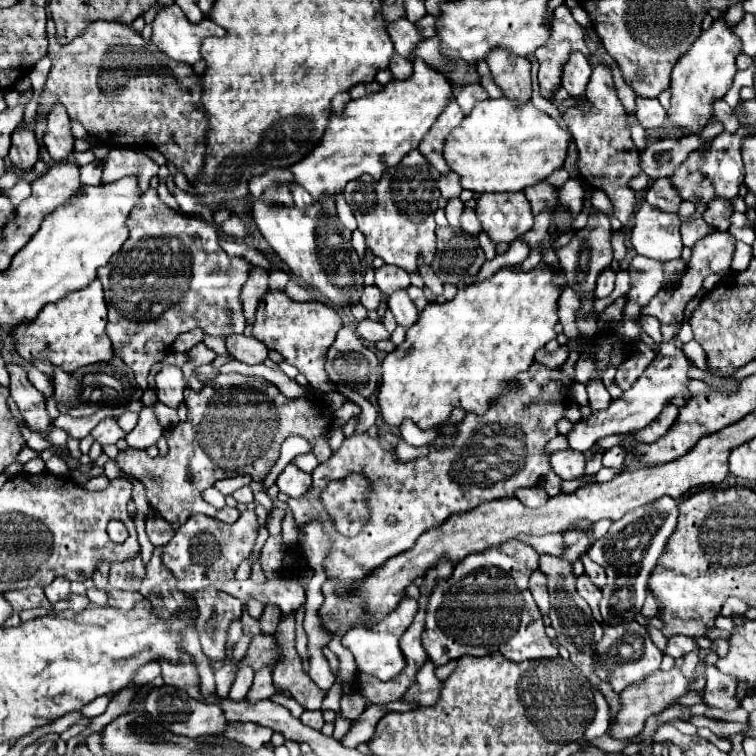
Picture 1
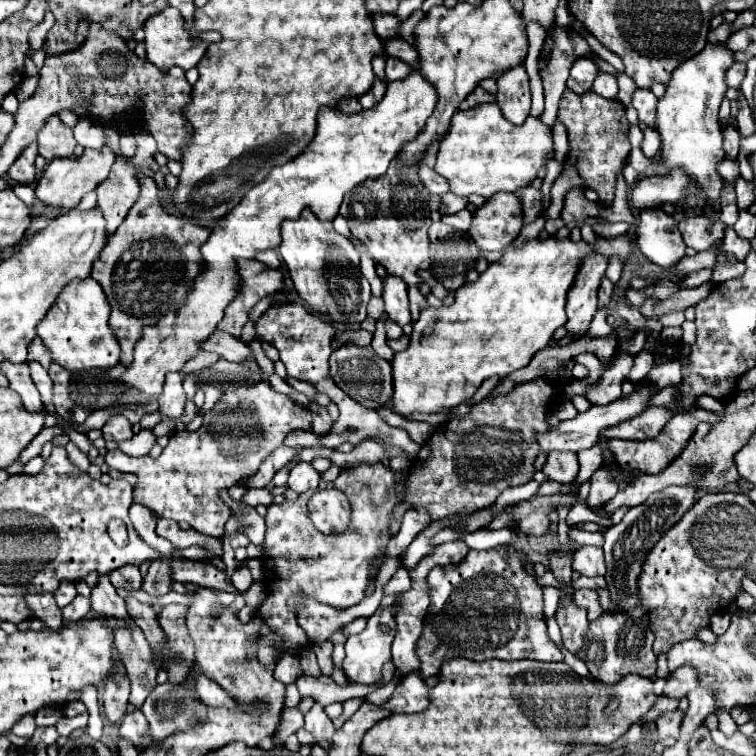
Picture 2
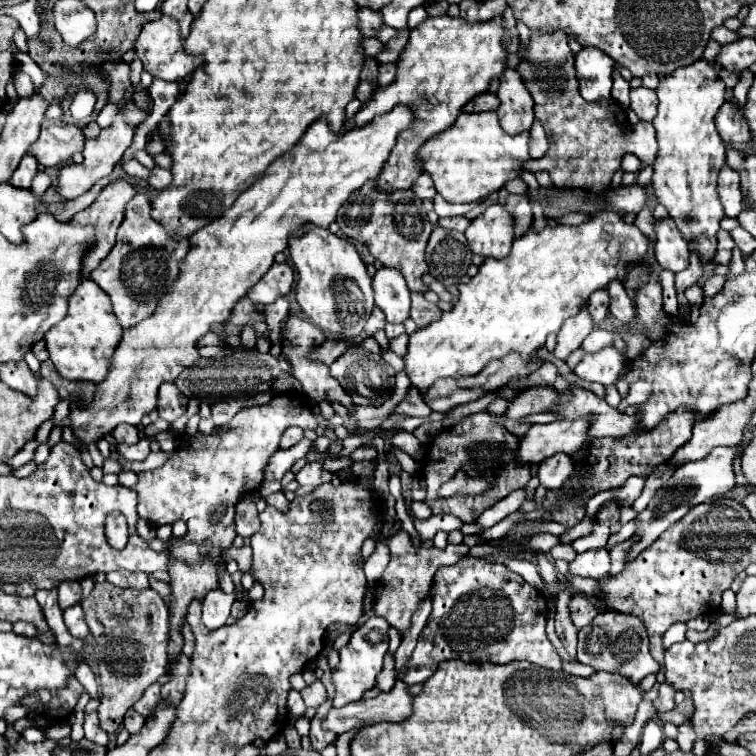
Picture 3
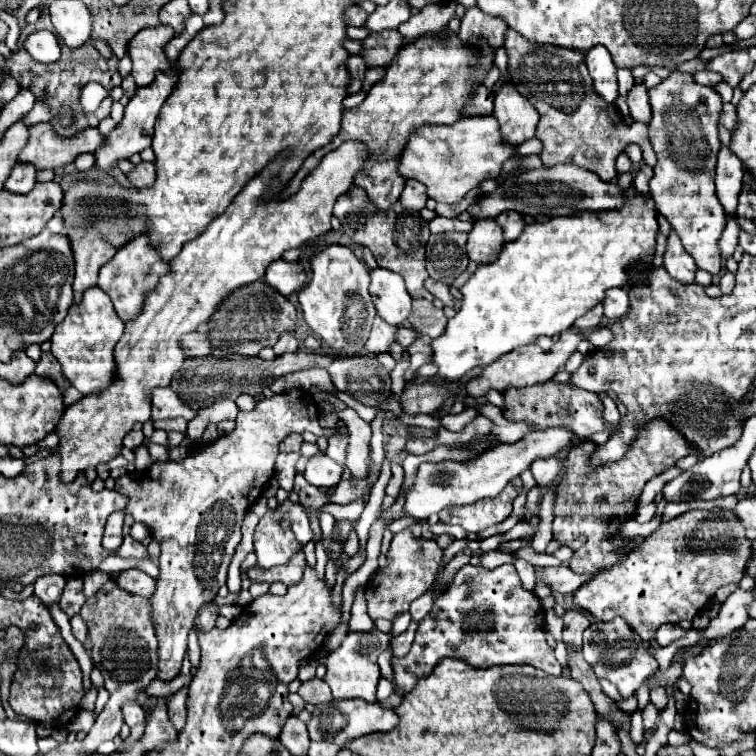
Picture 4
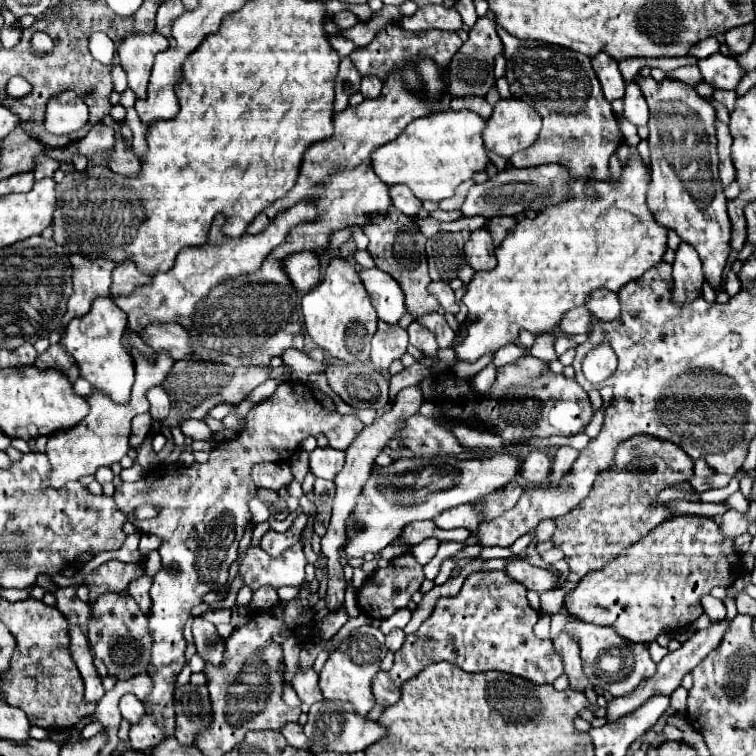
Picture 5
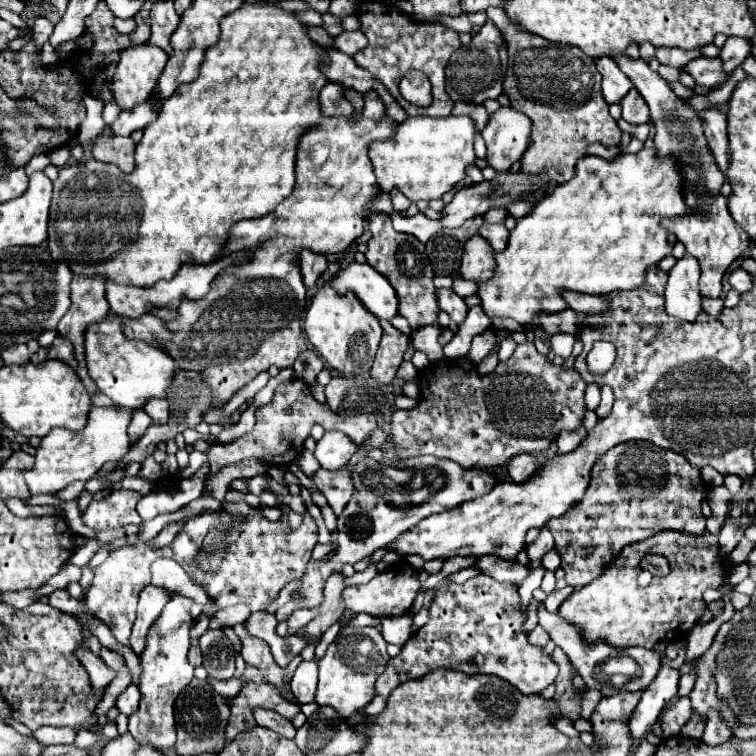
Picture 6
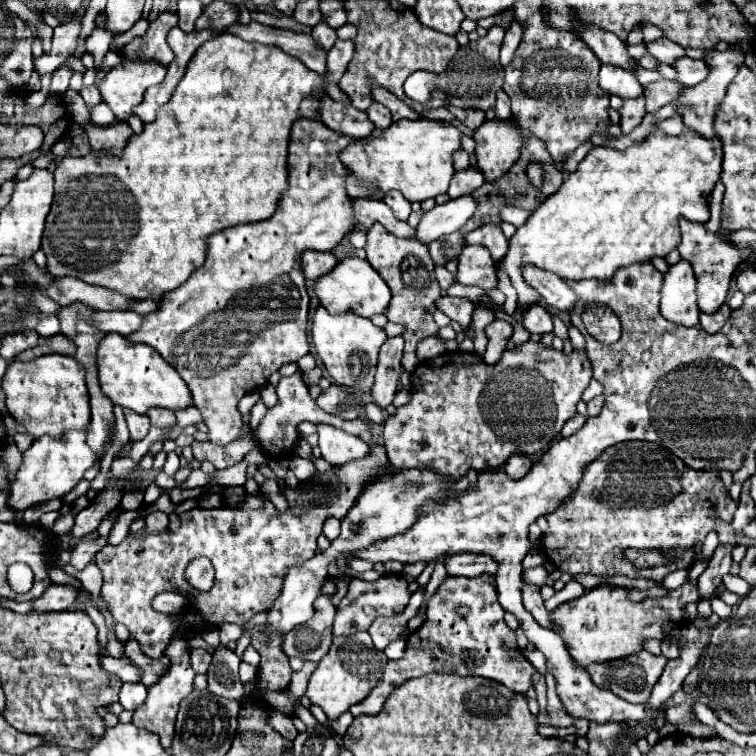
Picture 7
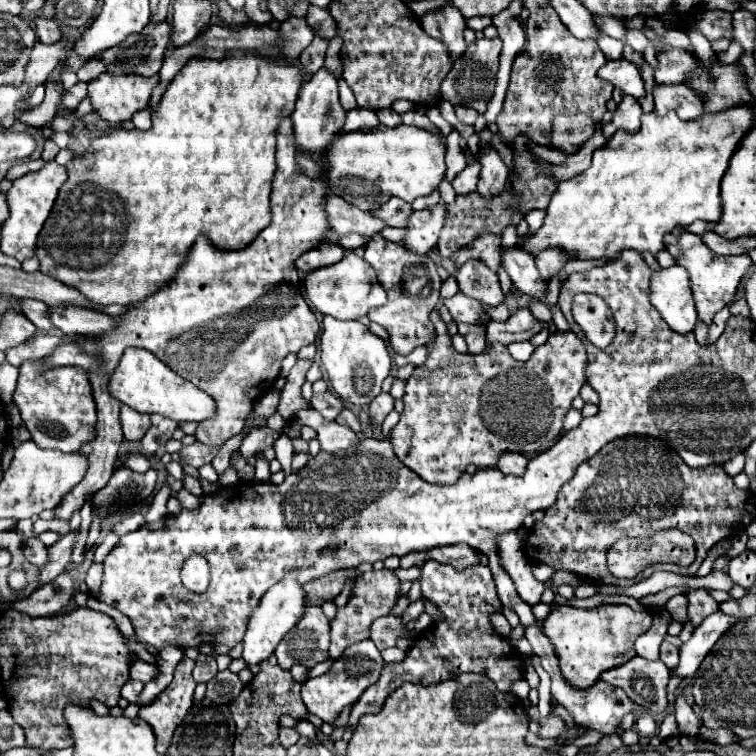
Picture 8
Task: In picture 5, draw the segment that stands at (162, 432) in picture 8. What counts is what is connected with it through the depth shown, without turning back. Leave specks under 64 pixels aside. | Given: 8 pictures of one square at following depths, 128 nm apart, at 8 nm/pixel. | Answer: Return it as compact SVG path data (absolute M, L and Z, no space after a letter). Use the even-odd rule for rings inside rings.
M156 386L156 388L150 388L148 394L146 394L148 402L150 402L150 414L154 420L164 420L168 414L170 414L170 396L168 392L162 388L162 386Z

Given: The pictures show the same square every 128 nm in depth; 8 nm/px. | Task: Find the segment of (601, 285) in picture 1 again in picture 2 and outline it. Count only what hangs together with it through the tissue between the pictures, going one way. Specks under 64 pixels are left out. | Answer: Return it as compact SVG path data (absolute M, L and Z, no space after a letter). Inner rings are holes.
M602 278L600 290L598 290L598 306L600 306L600 308L608 306L610 298L612 298L612 292L614 292L614 284L612 284L608 278Z

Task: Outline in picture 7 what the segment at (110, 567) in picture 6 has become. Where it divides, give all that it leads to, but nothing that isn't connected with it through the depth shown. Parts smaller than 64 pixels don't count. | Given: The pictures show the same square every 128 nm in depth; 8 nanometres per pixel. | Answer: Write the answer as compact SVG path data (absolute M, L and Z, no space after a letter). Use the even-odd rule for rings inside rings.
M372 446L368 458L346 464L344 504L340 498L342 494L332 488L336 484L334 476L320 476L320 480L312 482L312 486L306 482L304 488L298 490L284 488L290 512L274 510L266 494L246 496L244 502L236 508L218 508L216 516L216 510L198 507L180 514L181 526L178 532L138 532L136 540L126 538L118 546L106 544L95 556L95 563L104 574L100 596L106 602L108 610L116 614L116 622L124 624L130 630L130 634L140 642L142 650L150 658L160 658L174 636L172 622L158 620L158 614L150 606L152 598L162 590L176 590L182 594L188 592L190 598L194 598L188 600L188 608L196 610L196 616L182 616L186 632L202 632L202 628L208 628L212 620L218 620L218 624L234 622L242 626L254 614L268 610L268 604L272 604L272 600L280 596L280 588L284 584L282 570L288 572L288 568L302 564L304 560L310 560L314 556L316 538L322 532L324 518L330 514L338 518L346 514L360 496L362 486L376 474L384 472L386 462L386 450L382 446ZM202 556L216 562L214 586L208 592L200 592L188 586L188 582L184 580L186 566Z

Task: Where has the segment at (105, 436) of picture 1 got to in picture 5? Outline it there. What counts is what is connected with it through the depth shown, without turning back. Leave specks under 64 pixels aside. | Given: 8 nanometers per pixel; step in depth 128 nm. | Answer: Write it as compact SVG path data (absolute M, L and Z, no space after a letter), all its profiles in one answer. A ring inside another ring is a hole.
M140 414L132 420L132 436L130 436L130 446L140 446L146 438L146 434L152 428L152 416L150 414Z

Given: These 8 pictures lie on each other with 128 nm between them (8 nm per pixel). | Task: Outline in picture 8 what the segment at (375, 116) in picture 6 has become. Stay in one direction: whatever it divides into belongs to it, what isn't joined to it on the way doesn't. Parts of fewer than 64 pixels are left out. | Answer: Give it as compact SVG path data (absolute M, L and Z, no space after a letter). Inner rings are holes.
M392 108L378 110L378 112L376 112L376 116L378 116L380 124L384 124L384 126L398 126L398 124L402 122L402 120L400 120L400 114L398 114L398 112L394 112Z

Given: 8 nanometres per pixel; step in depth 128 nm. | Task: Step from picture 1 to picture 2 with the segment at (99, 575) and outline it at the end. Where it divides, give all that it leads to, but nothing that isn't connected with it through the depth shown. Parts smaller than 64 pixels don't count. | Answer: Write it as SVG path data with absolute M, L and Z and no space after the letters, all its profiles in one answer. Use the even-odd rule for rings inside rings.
M100 576L98 578L98 584L92 588L92 610L94 614L100 614L100 616L118 616L118 618L126 618L126 620L132 620L126 612L126 606L124 606L124 600L122 596L118 596L116 588L110 584L108 576Z

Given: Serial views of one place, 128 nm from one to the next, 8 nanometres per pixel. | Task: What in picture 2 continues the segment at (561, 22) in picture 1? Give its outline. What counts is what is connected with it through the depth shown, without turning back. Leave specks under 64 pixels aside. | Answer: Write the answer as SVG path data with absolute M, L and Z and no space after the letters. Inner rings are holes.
M554 24L554 26L550 28L550 32L548 32L546 40L544 40L544 48L542 48L542 52L540 52L540 58L544 60L544 68L542 68L540 76L542 76L542 84L544 84L544 98L546 98L546 108L544 108L542 116L540 116L540 120L544 120L544 124L548 124L548 126L554 124L556 114L558 114L560 98L562 98L562 94L564 94L564 90L566 90L566 80L568 80L570 66L574 64L576 58L582 58L582 56L588 56L588 58L596 60L598 68L604 70L604 72L608 72L608 74L614 74L614 72L616 72L614 66L610 66L606 60L602 60L602 58L588 46L588 42L586 42L576 30L572 30L570 26L558 26L558 24Z

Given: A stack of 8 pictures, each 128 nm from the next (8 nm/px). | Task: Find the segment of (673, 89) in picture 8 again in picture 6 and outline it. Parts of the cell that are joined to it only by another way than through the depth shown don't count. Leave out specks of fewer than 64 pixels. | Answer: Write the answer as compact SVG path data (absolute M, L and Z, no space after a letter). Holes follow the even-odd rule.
M730 36L720 52L720 58L724 62L724 72L730 74L736 66L740 66L750 54L750 42L738 36ZM714 106L700 112L704 120L704 134L708 140L708 146L716 158L716 164L722 172L728 170L730 156L728 156L728 128L726 128L726 116L718 112Z

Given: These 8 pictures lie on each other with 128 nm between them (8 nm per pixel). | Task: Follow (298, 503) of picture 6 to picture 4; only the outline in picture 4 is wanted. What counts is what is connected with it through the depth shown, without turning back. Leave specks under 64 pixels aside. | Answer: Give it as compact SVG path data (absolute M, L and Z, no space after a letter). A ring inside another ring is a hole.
M268 510L254 532L254 554L258 558L258 568L274 568L288 564L288 560L302 550L302 544L296 540L292 530L284 530L280 522L272 520L272 510Z

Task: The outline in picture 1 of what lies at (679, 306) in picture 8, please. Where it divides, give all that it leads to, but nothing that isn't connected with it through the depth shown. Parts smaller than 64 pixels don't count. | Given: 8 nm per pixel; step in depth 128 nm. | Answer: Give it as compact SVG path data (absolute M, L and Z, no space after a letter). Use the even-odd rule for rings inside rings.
M642 202L636 210L632 228L632 248L648 258L668 262L680 258L682 238L680 238L680 218L676 214L660 212L658 208Z

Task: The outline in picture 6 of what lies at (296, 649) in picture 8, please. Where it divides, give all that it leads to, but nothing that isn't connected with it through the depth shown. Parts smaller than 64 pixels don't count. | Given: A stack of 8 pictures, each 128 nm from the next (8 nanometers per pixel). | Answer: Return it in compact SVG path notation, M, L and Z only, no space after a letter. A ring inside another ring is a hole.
M334 572L328 578L326 588L324 588L324 602L320 606L320 614L304 628L306 634L316 638L322 632L326 632L334 622L340 620L340 616L344 612L342 590L344 590L344 574L342 572Z

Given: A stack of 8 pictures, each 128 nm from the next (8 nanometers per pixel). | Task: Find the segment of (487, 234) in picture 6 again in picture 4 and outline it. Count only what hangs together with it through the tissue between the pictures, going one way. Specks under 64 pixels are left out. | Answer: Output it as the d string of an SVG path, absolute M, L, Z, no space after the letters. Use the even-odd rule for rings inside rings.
M502 212L500 216L496 216L496 220L500 222L502 230L504 230L504 240L506 242L512 242L520 236L520 232L524 230L526 222L524 222L524 216L520 212Z

